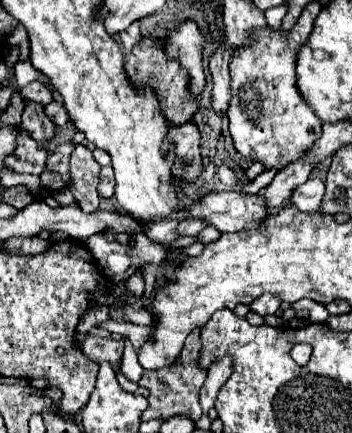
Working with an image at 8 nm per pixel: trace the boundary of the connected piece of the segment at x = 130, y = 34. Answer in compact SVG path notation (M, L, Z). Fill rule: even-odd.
M137 21L119 35L119 43L121 43L123 49L125 49L125 55L129 55L131 49L133 49L139 41L141 41L141 33L139 33L139 23L137 23Z

